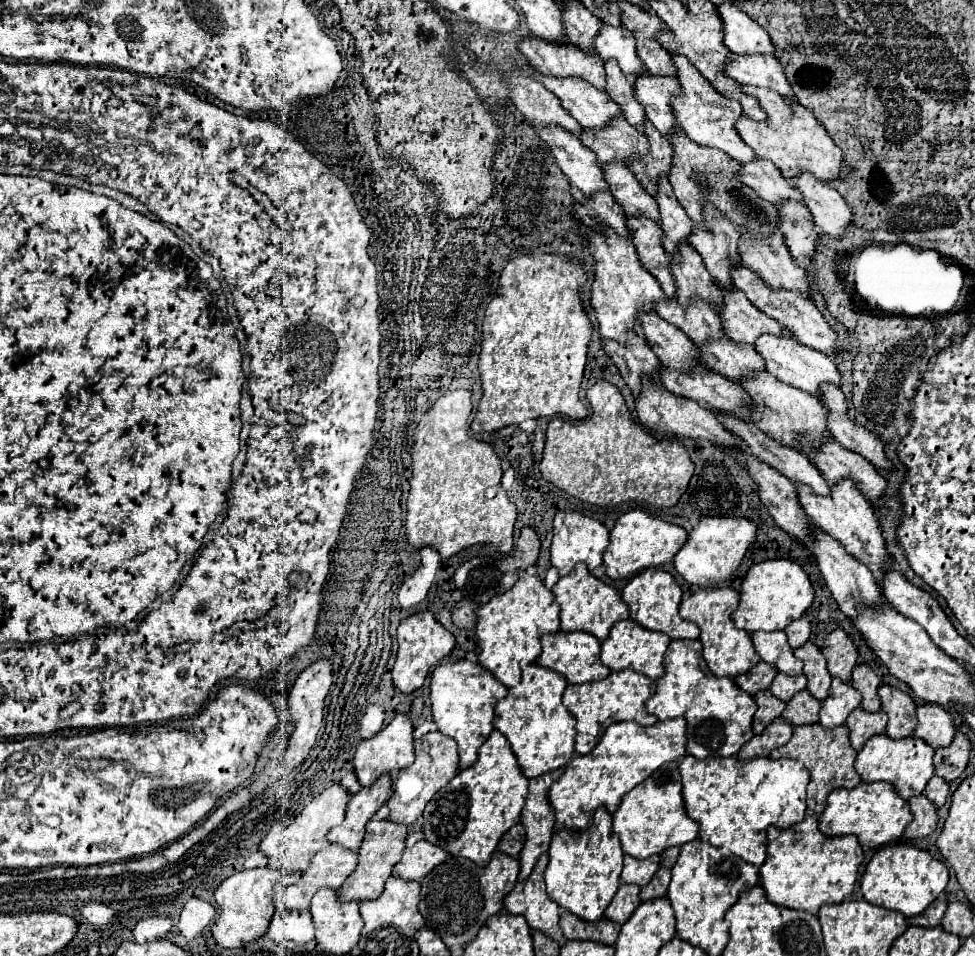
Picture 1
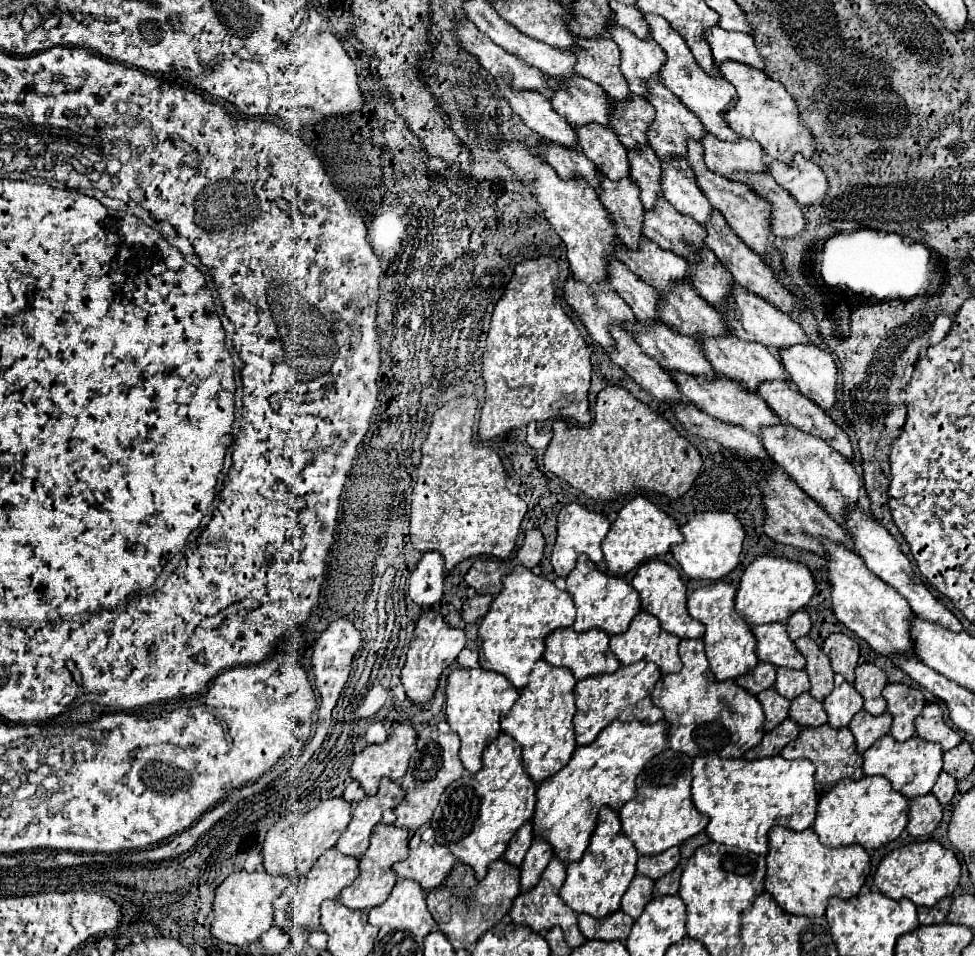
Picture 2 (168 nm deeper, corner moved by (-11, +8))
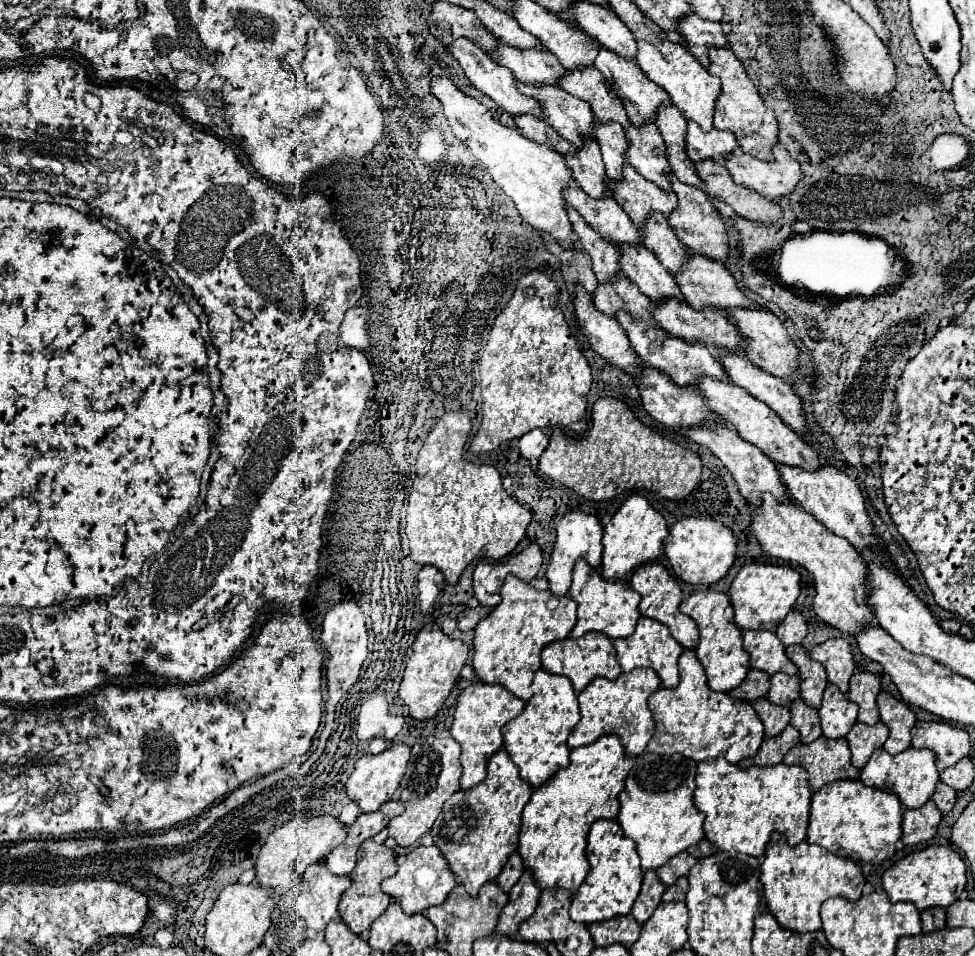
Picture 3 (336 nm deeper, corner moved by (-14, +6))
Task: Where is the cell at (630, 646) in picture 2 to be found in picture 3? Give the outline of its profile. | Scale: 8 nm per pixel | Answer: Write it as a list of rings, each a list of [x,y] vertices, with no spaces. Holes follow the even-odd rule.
[[[641,617],[637,621],[635,633],[631,637],[625,637],[625,639],[615,639],[613,645],[615,645],[617,661],[619,661],[623,671],[631,671],[631,669],[637,669],[637,667],[651,667],[659,675],[663,687],[673,689],[679,683],[677,659],[683,653],[683,647],[679,643],[675,643],[669,629],[665,629],[665,625],[661,625],[659,621],[649,619],[649,617]]]

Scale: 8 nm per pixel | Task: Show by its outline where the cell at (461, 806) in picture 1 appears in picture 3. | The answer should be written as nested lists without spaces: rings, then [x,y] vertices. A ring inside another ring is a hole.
[[[499,749],[489,759],[485,781],[473,789],[453,793],[445,801],[443,811],[431,829],[433,843],[441,849],[457,883],[461,883],[471,897],[477,897],[485,883],[497,879],[509,855],[517,849],[521,811],[531,793],[531,785],[519,777],[519,767],[511,761],[509,753]]]

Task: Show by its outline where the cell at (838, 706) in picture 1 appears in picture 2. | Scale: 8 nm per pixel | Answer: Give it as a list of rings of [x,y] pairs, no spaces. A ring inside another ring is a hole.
[[[836,677],[834,691],[824,699],[824,709],[828,713],[828,723],[834,729],[846,727],[852,717],[862,709],[864,699],[856,691],[854,683],[848,683],[844,677]]]

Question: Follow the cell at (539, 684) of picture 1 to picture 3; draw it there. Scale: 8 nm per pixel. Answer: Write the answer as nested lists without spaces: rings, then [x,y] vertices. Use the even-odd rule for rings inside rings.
[[[539,669],[533,677],[531,687],[533,697],[527,701],[523,713],[517,719],[509,721],[501,729],[501,733],[503,733],[503,747],[513,759],[513,763],[519,767],[521,779],[527,781],[531,787],[539,787],[547,779],[551,779],[559,769],[569,765],[567,737],[581,717],[577,695],[567,677]]]

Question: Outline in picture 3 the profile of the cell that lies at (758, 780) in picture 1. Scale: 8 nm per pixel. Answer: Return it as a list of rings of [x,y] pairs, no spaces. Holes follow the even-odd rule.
[[[707,759],[697,765],[697,787],[695,787],[695,807],[705,813],[705,837],[719,847],[721,851],[737,851],[751,857],[761,857],[765,845],[773,831],[787,837],[787,843],[793,847],[805,839],[809,823],[809,805],[811,791],[807,785],[807,771],[799,765],[771,765],[771,767],[749,767],[741,769],[727,763],[725,759]]]

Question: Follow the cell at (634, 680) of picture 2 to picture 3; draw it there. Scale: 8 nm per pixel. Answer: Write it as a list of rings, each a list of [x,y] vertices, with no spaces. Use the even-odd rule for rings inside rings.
[[[635,669],[629,673],[621,673],[617,679],[597,677],[579,693],[579,709],[581,719],[573,727],[569,735],[569,749],[589,745],[603,735],[619,735],[625,747],[627,757],[637,757],[645,751],[647,741],[653,735],[655,721],[651,719],[651,711],[647,707],[647,699],[661,687],[661,679],[653,669]]]

